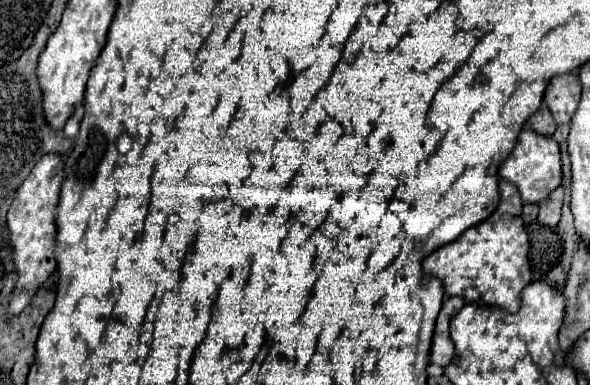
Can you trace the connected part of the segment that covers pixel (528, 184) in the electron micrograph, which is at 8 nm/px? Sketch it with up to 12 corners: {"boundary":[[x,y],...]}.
{"boundary":[[523,127],[499,177],[523,203],[561,185],[557,141]]}

